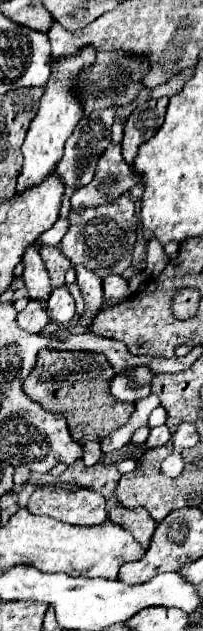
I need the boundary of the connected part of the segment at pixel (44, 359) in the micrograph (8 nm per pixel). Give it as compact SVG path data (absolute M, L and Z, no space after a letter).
M40 350L36 366L24 380L24 392L38 402L46 412L58 412L66 418L74 442L102 442L114 430L124 426L132 414L134 404L116 404L108 392L108 380L114 376L114 368L106 356L92 352L58 352Z

